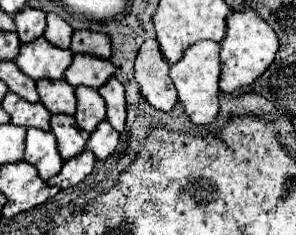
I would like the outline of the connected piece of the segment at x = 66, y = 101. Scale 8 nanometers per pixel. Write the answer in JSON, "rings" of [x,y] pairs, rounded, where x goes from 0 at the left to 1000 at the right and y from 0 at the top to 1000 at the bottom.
{"rings":[[[142,336],[122,362],[128,362],[135,430],[149,438],[149,455],[169,481],[216,481],[216,489],[250,489],[257,481],[250,370],[236,370],[216,336],[203,336],[203,345]]]}

